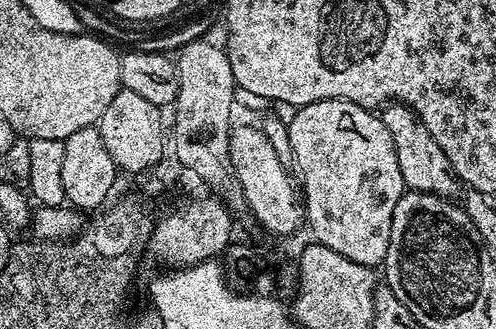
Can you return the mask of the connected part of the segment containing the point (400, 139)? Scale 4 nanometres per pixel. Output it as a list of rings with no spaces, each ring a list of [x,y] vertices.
[[[391,102],[379,108],[378,114],[394,141],[394,149],[398,153],[398,169],[402,169],[402,181],[407,190],[425,191],[431,195],[440,195],[443,199],[452,199],[461,194],[462,184],[456,178],[450,161],[446,161],[446,153],[442,153],[438,141],[434,141],[430,129],[422,125],[422,117],[418,117],[414,109],[404,103]]]

